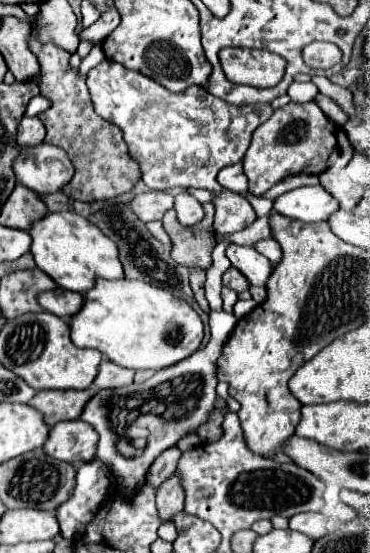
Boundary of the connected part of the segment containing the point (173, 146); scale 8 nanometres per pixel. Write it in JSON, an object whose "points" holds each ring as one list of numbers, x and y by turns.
{"points":[[103,60,91,68,87,86,95,112,121,128,129,154,139,162,149,188,167,190,193,186,209,190,213,194,211,204,215,206,215,234,239,232,257,220,247,198,223,190,215,176,223,166,235,164,245,156,253,130,273,114,271,104,237,108,209,96,203,86,189,86,185,92,167,92,167,88,155,80,137,70,127,70,113,60]]}

